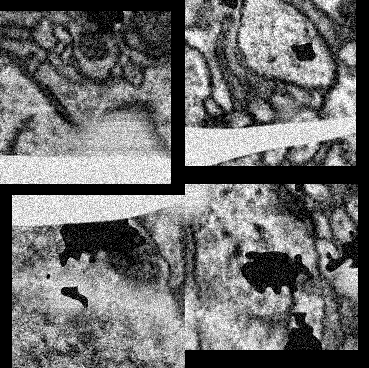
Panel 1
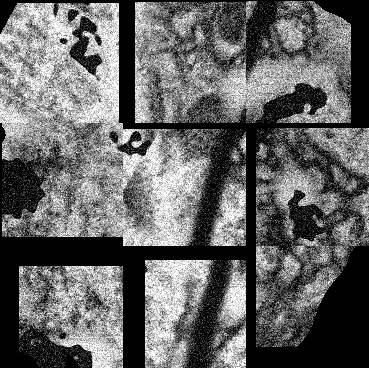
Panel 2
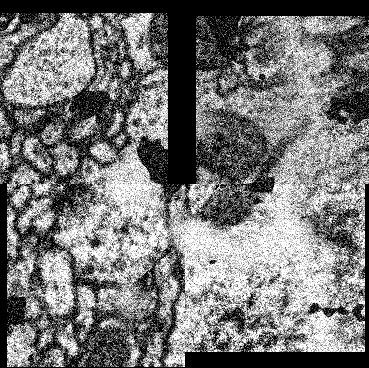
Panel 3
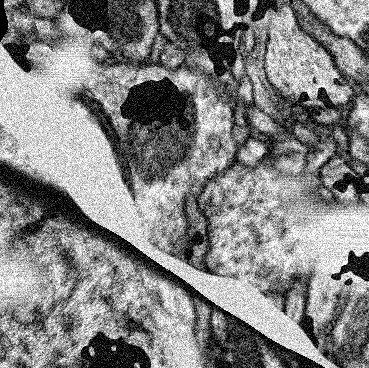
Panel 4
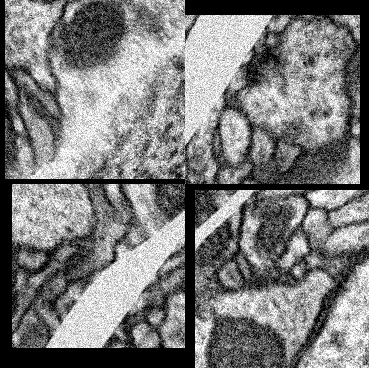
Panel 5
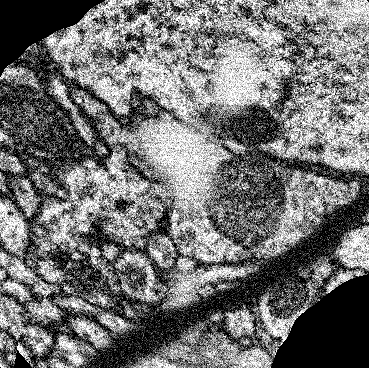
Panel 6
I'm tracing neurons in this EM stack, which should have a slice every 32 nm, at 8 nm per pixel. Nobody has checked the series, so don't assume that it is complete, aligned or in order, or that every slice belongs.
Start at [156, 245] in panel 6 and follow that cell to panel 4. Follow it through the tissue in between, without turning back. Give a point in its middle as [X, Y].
[252, 154]

